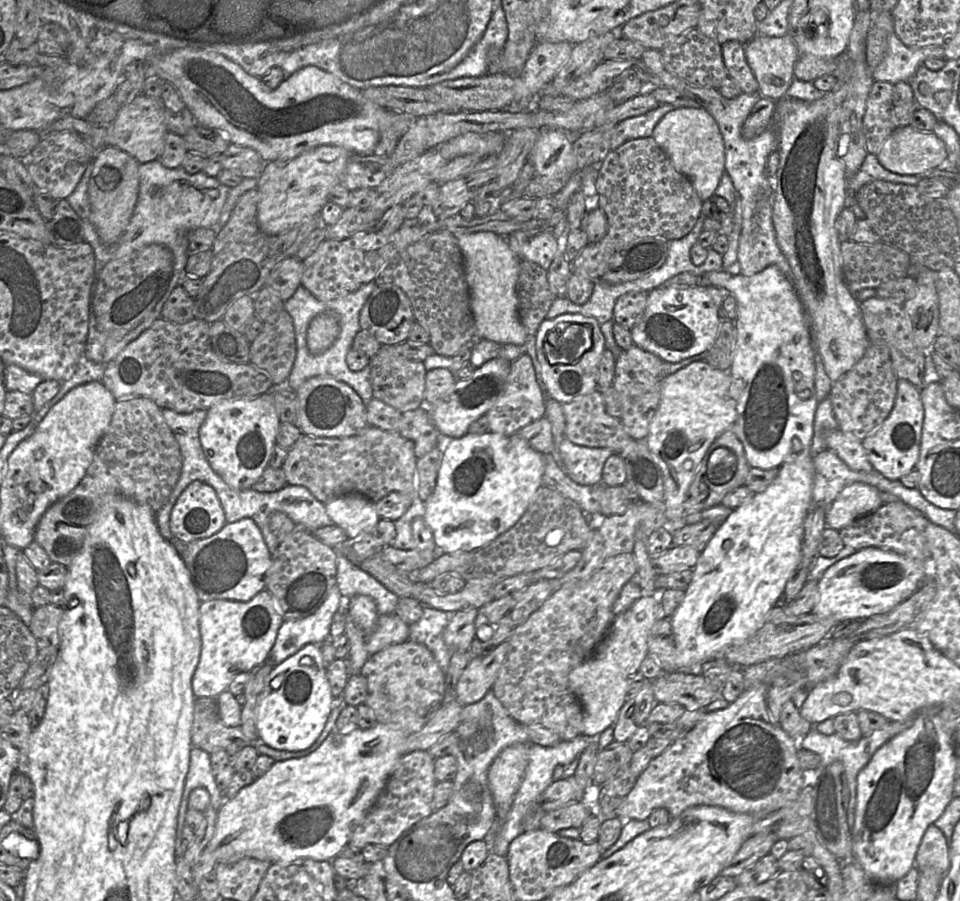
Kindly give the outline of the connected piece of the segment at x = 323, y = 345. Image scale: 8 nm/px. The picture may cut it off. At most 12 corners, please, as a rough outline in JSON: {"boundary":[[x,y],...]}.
{"boundary":[[333,315],[315,316],[307,329],[311,354],[328,350],[340,334]]}

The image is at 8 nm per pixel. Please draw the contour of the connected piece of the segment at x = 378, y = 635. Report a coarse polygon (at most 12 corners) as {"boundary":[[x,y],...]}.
{"boundary":[[396,613],[380,615],[366,637],[373,655],[408,641],[410,626]]}

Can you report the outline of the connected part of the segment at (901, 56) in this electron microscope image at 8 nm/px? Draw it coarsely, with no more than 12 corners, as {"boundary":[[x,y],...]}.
{"boundary":[[889,12],[873,15],[887,50],[874,81],[908,82],[927,58],[944,58],[942,46],[910,48],[894,31]]}

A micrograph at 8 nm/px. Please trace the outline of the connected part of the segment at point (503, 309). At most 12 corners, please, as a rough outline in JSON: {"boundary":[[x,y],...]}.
{"boundary":[[492,232],[455,236],[479,337],[525,345],[521,258]]}

